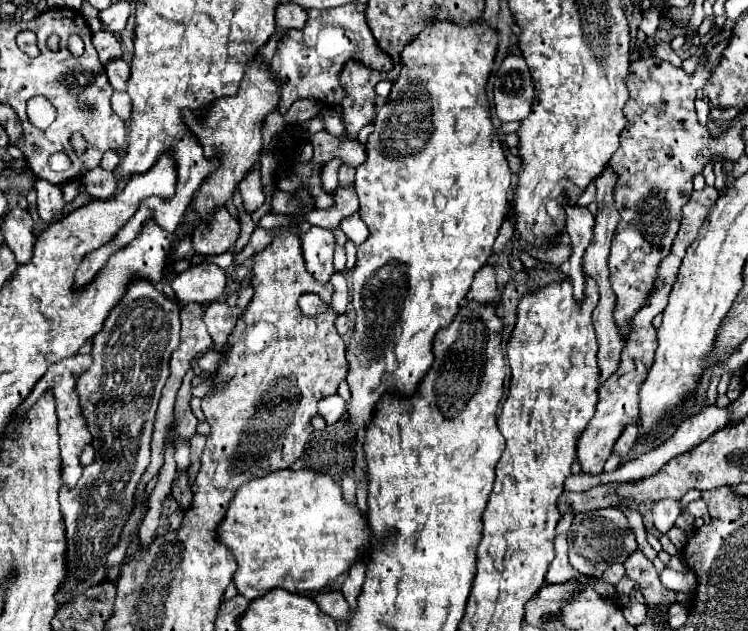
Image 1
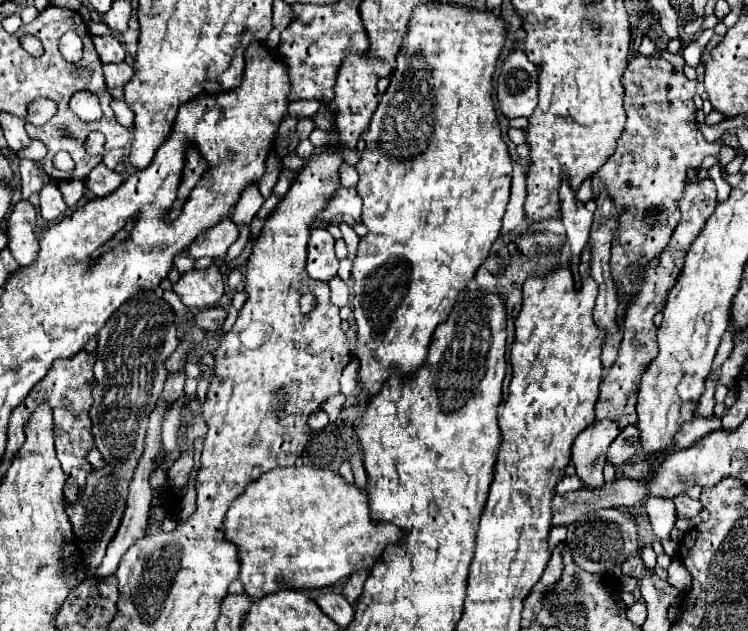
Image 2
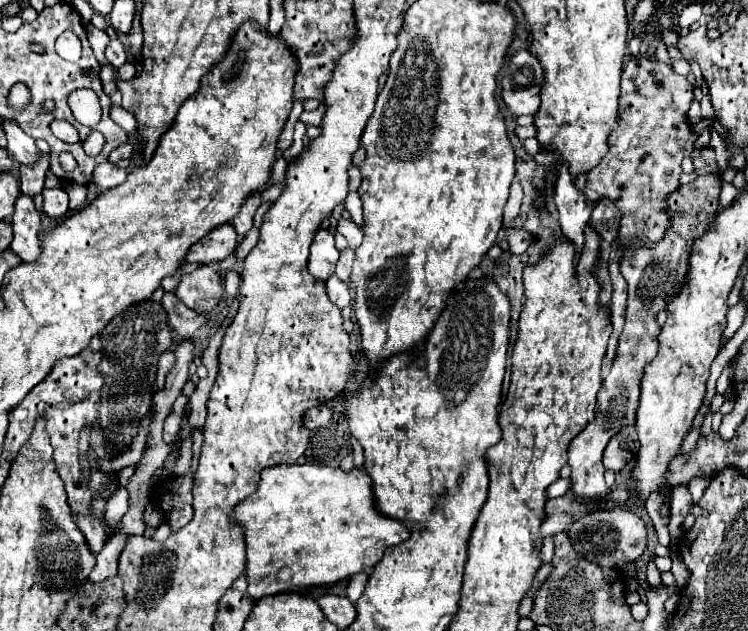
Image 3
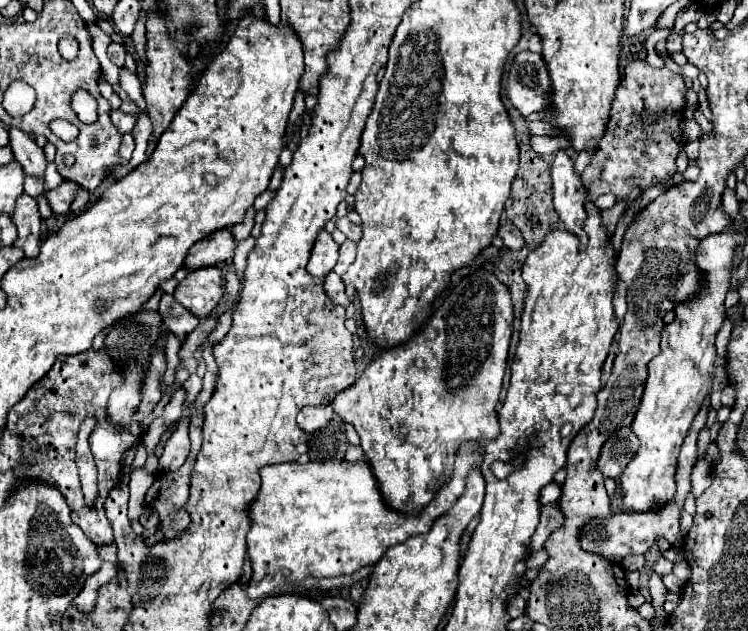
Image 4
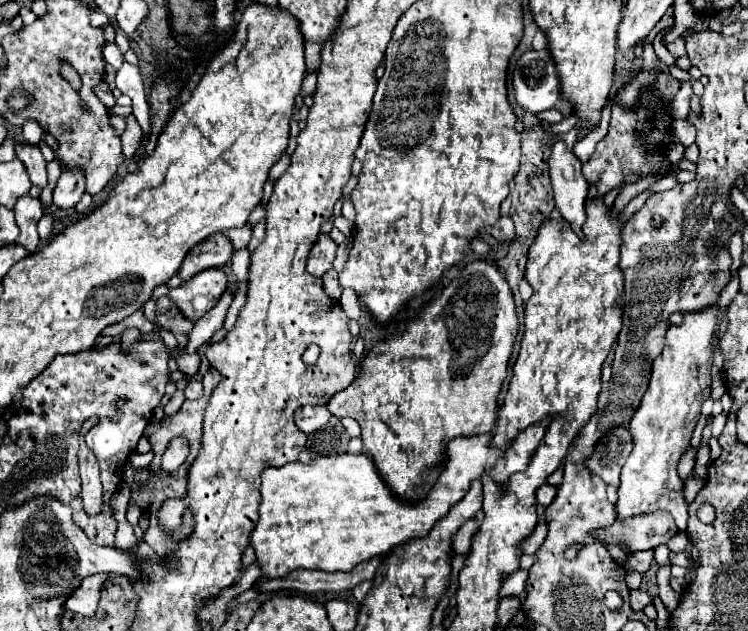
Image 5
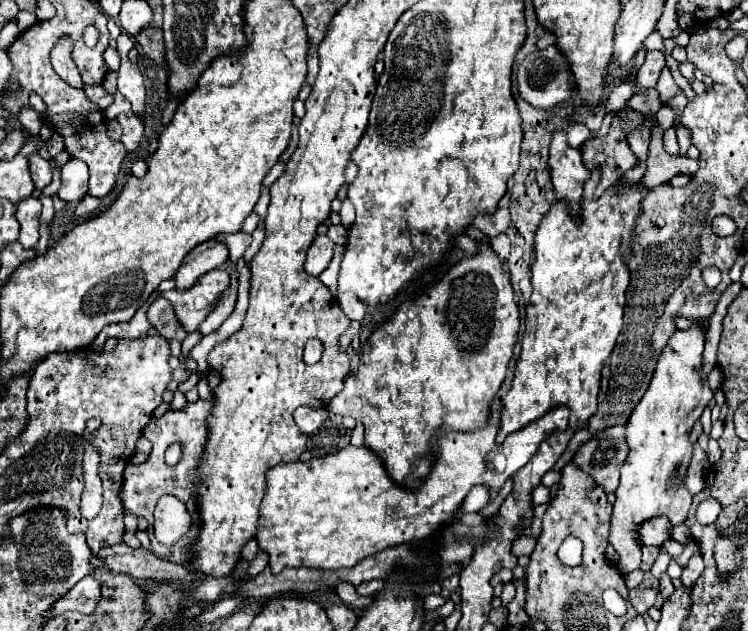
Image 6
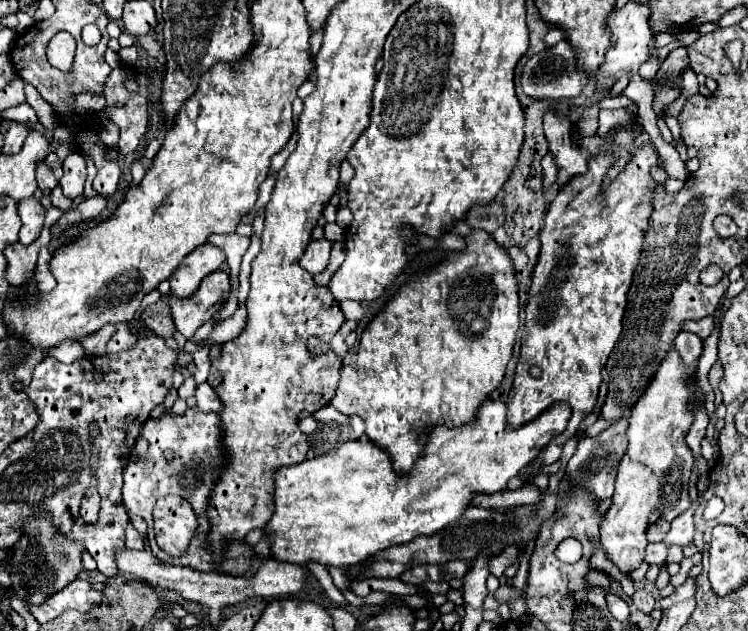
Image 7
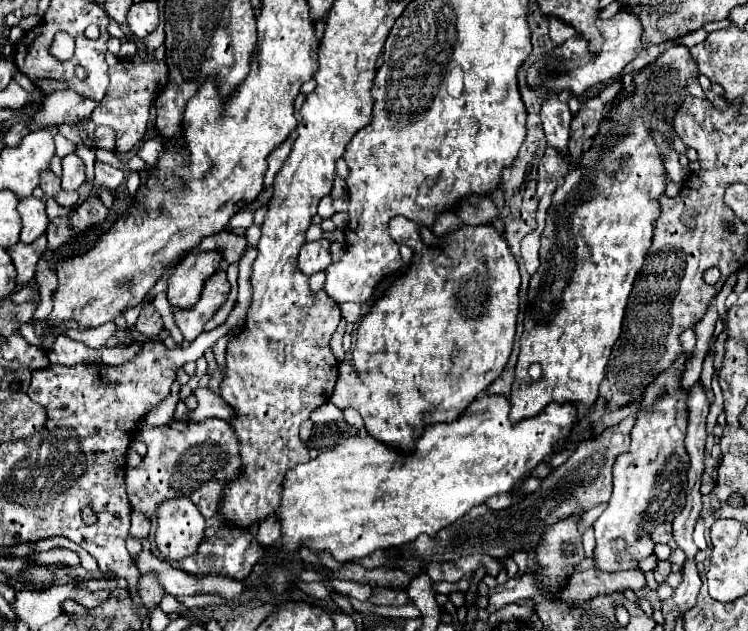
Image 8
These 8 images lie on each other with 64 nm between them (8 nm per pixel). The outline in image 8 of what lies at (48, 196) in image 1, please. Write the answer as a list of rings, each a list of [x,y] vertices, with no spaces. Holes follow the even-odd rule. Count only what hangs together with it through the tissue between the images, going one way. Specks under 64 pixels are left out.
[[[68,154],[66,158],[62,158],[62,168],[64,168],[62,190],[66,190],[66,192],[78,190],[82,186],[82,182],[86,180],[82,158],[78,154]]]

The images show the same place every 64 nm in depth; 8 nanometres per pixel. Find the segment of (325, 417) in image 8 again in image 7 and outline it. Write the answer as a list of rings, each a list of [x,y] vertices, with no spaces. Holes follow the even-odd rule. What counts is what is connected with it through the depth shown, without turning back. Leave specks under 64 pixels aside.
[[[324,406],[324,408],[318,410],[314,416],[316,416],[318,422],[338,422],[338,424],[348,424],[350,422],[348,416],[340,414],[340,412],[338,412],[336,408],[332,408],[332,406]]]

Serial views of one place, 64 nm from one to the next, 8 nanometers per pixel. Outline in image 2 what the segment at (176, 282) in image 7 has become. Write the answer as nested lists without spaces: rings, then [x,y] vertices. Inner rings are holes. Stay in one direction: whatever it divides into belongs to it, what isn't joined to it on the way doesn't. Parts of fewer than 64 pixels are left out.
[[[224,216],[216,226],[208,228],[206,232],[196,236],[196,240],[188,248],[188,256],[192,256],[192,258],[202,258],[202,256],[222,258],[222,256],[226,256],[228,248],[238,238],[238,230],[240,228],[232,222],[232,218]]]

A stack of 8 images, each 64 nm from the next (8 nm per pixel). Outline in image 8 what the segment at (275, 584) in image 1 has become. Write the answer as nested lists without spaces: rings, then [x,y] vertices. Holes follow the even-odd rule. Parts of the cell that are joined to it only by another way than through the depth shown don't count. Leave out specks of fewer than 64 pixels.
[[[484,394],[470,404],[468,412],[456,424],[428,426],[408,456],[390,450],[372,436],[352,436],[332,450],[318,454],[314,460],[290,468],[282,480],[282,500],[276,510],[282,526],[282,552],[294,554],[304,546],[312,552],[330,552],[334,560],[346,564],[374,550],[408,544],[420,534],[434,536],[456,522],[456,518],[468,514],[472,506],[482,504],[494,494],[512,490],[536,464],[554,456],[556,450],[560,452],[576,426],[576,408],[572,404],[548,404],[544,412],[520,424],[510,424],[508,412],[508,398]]]

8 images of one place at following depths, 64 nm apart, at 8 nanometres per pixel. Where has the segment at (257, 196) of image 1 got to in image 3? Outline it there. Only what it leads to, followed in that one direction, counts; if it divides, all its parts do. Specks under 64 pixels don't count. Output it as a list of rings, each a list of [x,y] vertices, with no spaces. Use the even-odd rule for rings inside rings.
[[[258,192],[250,194],[250,196],[246,198],[246,202],[242,204],[240,212],[236,214],[236,218],[232,220],[232,226],[236,228],[236,232],[238,232],[238,236],[240,236],[240,238],[242,238],[242,236],[246,236],[246,232],[252,228],[252,218],[254,218],[254,212],[258,210],[258,206],[260,206],[260,204],[262,204],[260,194],[258,194]]]

